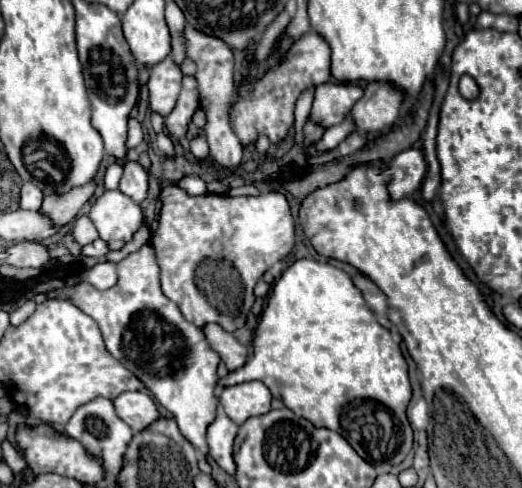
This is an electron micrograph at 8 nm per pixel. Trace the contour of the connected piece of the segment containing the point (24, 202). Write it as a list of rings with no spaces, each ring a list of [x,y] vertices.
[[[25,182],[25,184],[21,186],[19,208],[23,208],[23,210],[39,210],[41,202],[43,202],[43,192],[41,192],[37,186]]]

